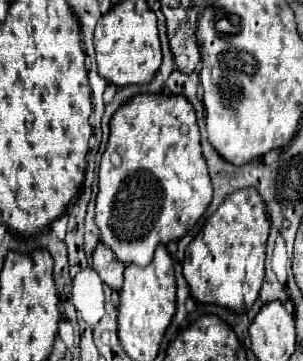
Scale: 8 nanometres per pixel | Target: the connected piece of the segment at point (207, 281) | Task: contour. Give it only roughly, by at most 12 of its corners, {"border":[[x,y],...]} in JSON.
{"border":[[255,189],[229,195],[185,251],[193,299],[251,309],[269,227]]}

